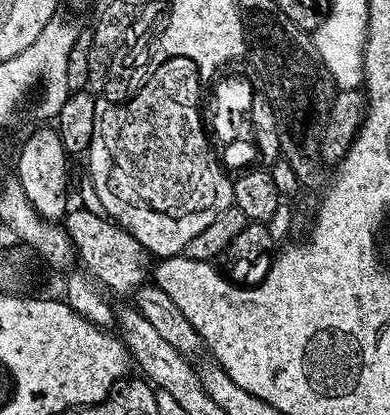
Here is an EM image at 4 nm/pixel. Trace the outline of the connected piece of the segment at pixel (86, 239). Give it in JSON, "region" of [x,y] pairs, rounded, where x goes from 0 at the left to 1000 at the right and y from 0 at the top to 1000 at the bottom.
{"region":[[[192,501],[169,518],[167,552],[187,583],[190,600],[197,605],[205,629],[210,622],[231,660],[285,701],[310,713],[326,708],[336,713],[344,711],[379,672],[374,670],[377,641],[382,631],[387,634],[382,610],[331,564],[328,554],[313,552],[292,533],[277,533],[279,535],[228,506],[195,506]]]}

